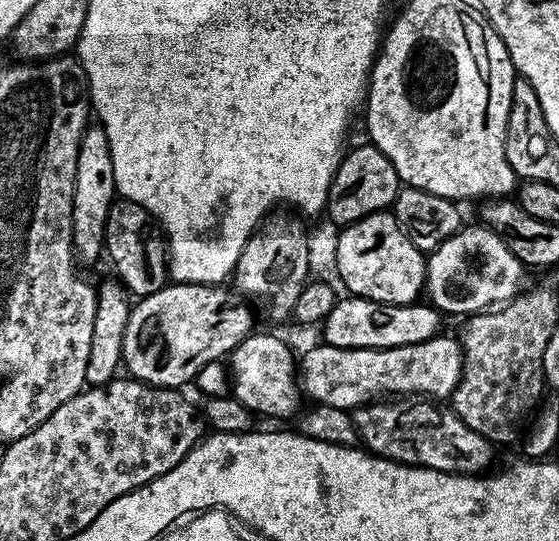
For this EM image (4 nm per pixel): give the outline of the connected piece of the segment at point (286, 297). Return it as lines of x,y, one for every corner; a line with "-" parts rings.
284,208
269,213
257,226
250,240
246,240
242,256
238,256
234,271
237,286
235,289
241,295
249,294
252,298
261,298
262,301
268,302
268,310
276,322
291,315
294,300
298,300
304,283
310,278
308,234
304,231
303,221
305,222
305,219
299,213
289,212

